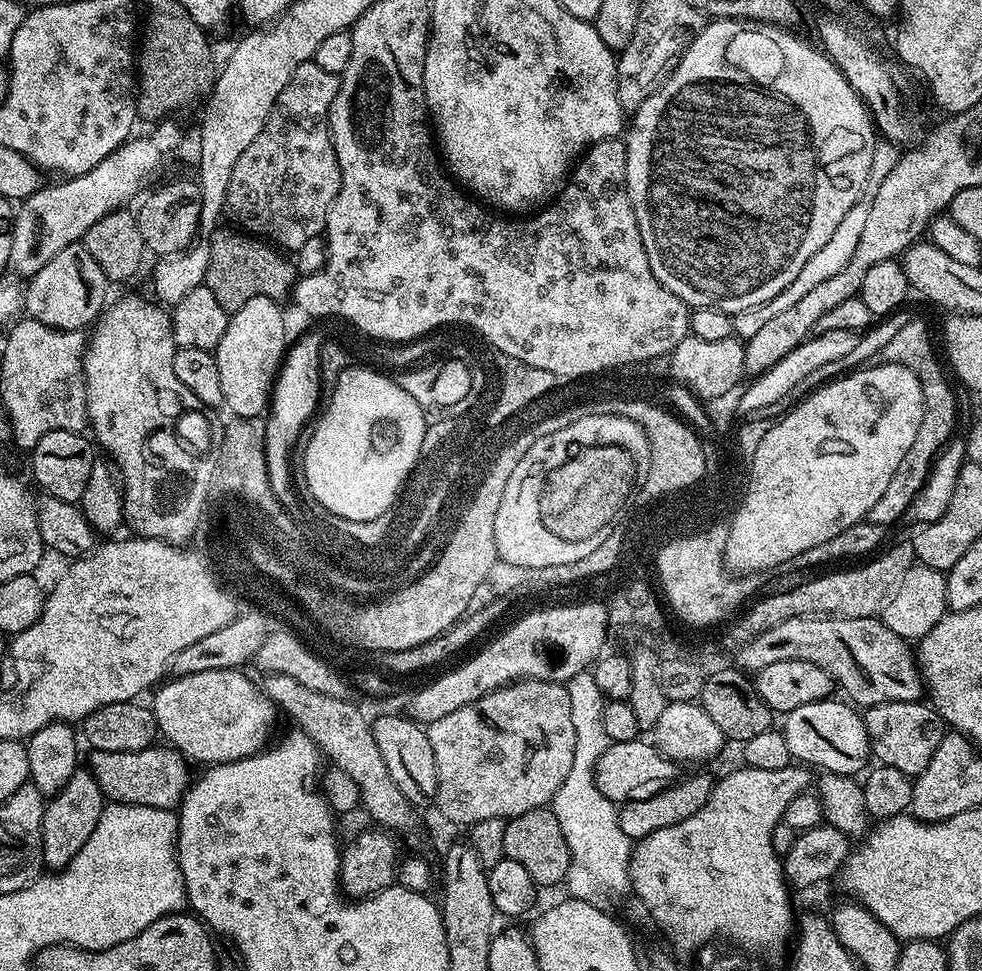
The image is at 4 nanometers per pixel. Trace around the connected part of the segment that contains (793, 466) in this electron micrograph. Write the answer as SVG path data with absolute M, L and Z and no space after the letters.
M876 362L873 368L868 367L870 366L861 367L851 374L844 374L828 381L828 383L821 384L799 404L777 419L776 424L767 431L766 438L762 438L758 452L750 463L752 481L747 481L747 492L736 509L732 519L732 529L726 539L724 563L733 573L760 574L767 568L778 567L779 564L791 565L798 554L802 554L814 546L820 546L822 542L827 542L830 538L842 534L842 530L850 530L850 526L861 523L867 517L868 511L874 506L874 502L878 502L878 498L882 498L882 494L886 491L886 485L890 483L890 478L894 478L894 470L898 470L898 462L902 462L902 458L910 450L910 446L914 446L914 438L922 426L922 418L924 417L924 395L914 370L910 370L906 364Z

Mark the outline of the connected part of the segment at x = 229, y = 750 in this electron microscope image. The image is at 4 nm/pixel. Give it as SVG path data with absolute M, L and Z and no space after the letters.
M235 668L210 669L205 673L176 676L161 683L154 692L156 701L151 701L150 704L152 713L156 716L159 735L165 736L168 739L165 741L181 756L192 762L197 760L200 766L229 764L252 756L256 752L265 751L269 743L268 735L271 734L272 727L276 724L278 709L272 699L263 692L261 685L257 681L255 684L250 677L243 676L242 673L244 672Z

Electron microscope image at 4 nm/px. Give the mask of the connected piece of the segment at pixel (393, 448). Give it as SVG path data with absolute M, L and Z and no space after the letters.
M368 368L362 369L361 372L352 371L353 370L345 370L338 374L334 394L327 397L328 409L326 409L325 412L323 409L323 411L319 413L318 419L315 421L313 437L310 439L310 444L305 452L304 468L310 493L326 510L332 511L334 515L341 516L347 520L366 522L375 512L383 510L388 499L396 493L396 483L400 480L404 480L406 466L411 466L412 464L414 448L425 445L424 426L426 426L426 419L423 410L418 406L418 402L414 402L414 398L410 398L410 394L406 394L406 390L402 390L402 386L393 379L393 377L391 380L390 377L383 376L380 372L371 372Z

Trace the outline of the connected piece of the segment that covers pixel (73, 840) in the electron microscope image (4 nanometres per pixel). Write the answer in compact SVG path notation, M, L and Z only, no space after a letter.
M77 767L70 782L66 782L66 786L62 786L60 793L51 797L44 806L42 854L45 869L65 868L74 858L74 854L78 854L78 850L86 846L86 838L94 834L94 826L98 826L98 818L102 818L105 803L104 791L98 786L94 774L87 767Z

